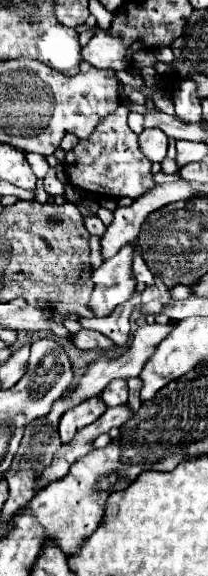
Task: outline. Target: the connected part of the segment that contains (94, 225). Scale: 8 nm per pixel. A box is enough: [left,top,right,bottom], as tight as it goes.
[83,215,105,235]

